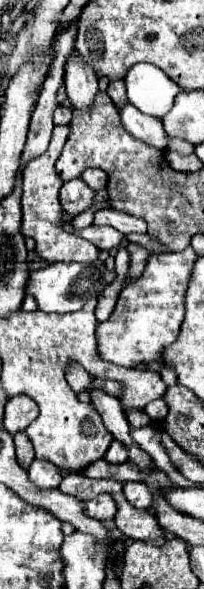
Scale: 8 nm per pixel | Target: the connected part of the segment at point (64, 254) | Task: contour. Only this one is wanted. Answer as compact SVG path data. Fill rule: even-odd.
M55 126L46 150L46 154L38 156L36 160L30 160L24 168L24 190L22 190L22 234L36 240L38 254L48 262L96 262L98 260L98 248L84 240L82 236L74 232L66 232L60 228L62 224L62 206L58 200L58 190L62 186L60 176L54 170L54 164L62 152L62 146L68 138L70 128L68 126Z

